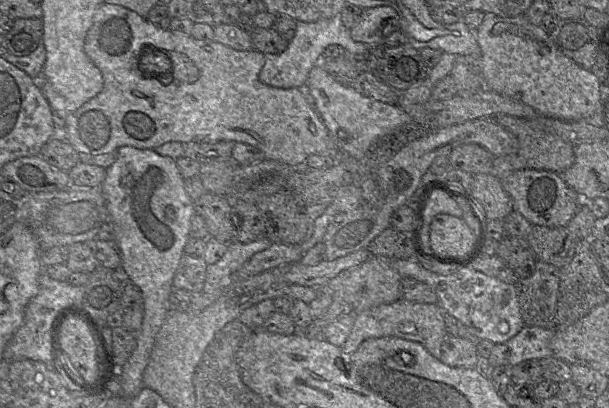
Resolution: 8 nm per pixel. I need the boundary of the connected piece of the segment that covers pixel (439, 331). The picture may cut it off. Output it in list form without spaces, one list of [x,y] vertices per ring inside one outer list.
[[[400,298],[391,303],[358,312],[355,314],[354,325],[341,346],[343,352],[352,353],[368,338],[393,336],[422,344],[434,357],[440,359],[440,350],[448,335],[445,327],[445,312],[437,303],[418,303]]]

